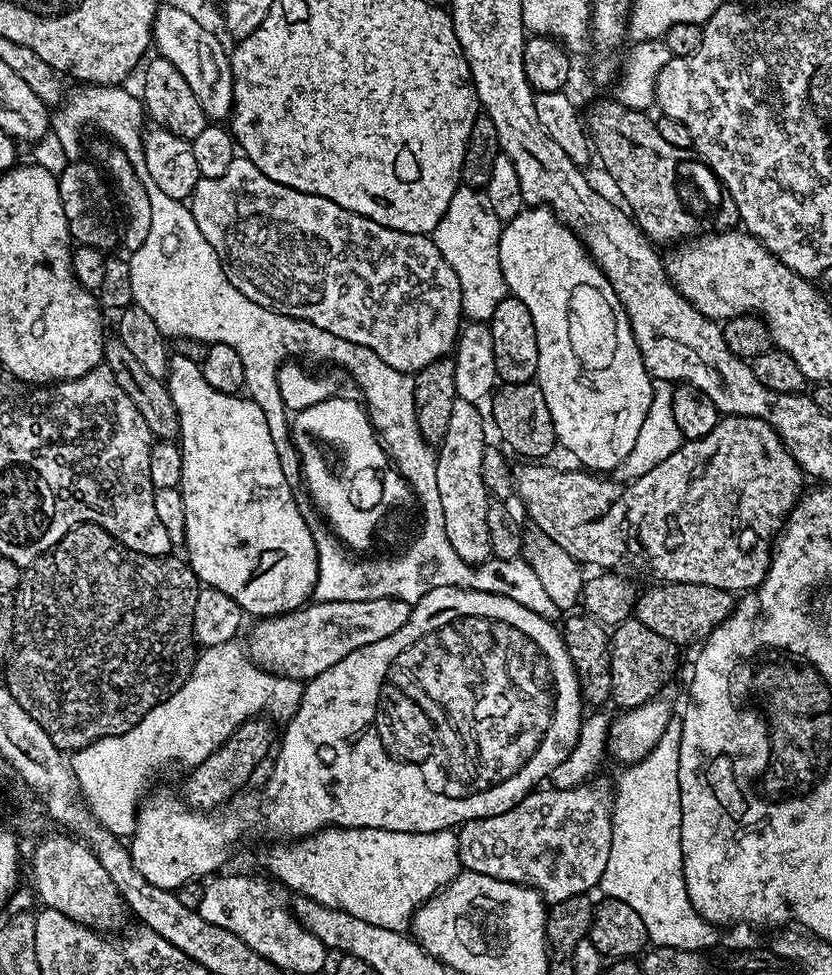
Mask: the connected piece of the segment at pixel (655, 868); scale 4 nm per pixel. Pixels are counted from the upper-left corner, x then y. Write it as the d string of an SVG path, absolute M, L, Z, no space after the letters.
M668 730L643 760L625 767L628 769L614 784L612 845L598 888L607 899L626 902L637 912L655 947L703 953L704 948L715 946L718 928L697 914L686 894L680 841L679 753L679 731Z

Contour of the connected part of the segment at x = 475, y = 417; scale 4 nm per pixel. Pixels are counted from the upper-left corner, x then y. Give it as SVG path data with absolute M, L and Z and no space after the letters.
M456 397L456 399L454 400L453 409L450 410L450 421L447 426L446 434L441 440L436 452L436 466L435 466L435 478L437 479L439 501L442 504L444 532L447 534L447 538L448 540L450 540L450 544L452 544L452 548L456 550L458 556L460 556L460 558L464 560L466 563L471 564L473 566L483 565L492 556L492 547L490 546L489 542L489 522L488 522L489 506L492 502L490 499L489 488L485 485L483 476L481 474L482 460L488 442L487 441L485 442L486 436L484 434L484 424L486 428L486 422L485 419L483 422L482 416L478 412L478 409L479 407L475 403Z

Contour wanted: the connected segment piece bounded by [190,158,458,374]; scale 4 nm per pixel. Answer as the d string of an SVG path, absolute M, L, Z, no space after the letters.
M246 158L233 159L232 164L226 170L226 174L222 174L219 178L210 178L209 180L201 179L196 183L196 188L192 191L190 197L190 211L196 228L202 234L202 238L206 238L206 242L210 242L210 246L214 251L220 255L220 259L227 271L228 280L233 284L243 296L250 298L250 302L258 302L260 308L269 308L275 312L281 312L283 316L293 316L296 320L305 320L314 326L318 326L322 330L326 330L330 334L334 334L338 338L346 338L346 342L354 342L358 346L366 346L370 350L374 350L374 354L378 354L378 358L382 358L382 362L386 362L386 366L390 366L395 372L402 372L405 374L415 374L421 372L428 364L434 363L435 360L447 357L453 351L454 345L458 337L458 325L456 326L456 314L458 315L457 305L454 303L454 277L453 271L449 268L447 262L440 256L439 250L433 244L431 239L425 238L423 235L415 236L409 232L395 232L386 226L382 226L377 220L367 220L366 217L360 215L358 212L350 212L330 202L321 196L314 196L294 190L290 186L282 186L278 182L274 182L270 178L266 178L266 174L262 174L262 170L258 170L258 166L254 166L254 162L250 162Z

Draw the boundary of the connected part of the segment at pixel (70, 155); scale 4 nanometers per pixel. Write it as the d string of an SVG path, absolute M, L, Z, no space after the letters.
M74 84L71 86L65 89L63 99L50 118L53 137L56 136L59 146L66 156L64 158L72 160L79 155L80 138L76 134L80 130L80 124L93 123L103 131L101 132L103 135L112 140L117 139L118 131L128 134L129 138L119 140L119 147L124 149L133 167L144 167L145 139L140 134L144 128L144 120L146 121L146 109L141 97L130 94L126 88L119 89L117 85Z

